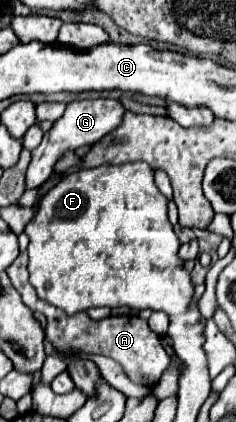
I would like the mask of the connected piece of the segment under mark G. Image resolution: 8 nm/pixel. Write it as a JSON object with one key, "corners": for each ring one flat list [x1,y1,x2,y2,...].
{"corners":[[93,99,93,101,71,101,67,103,67,109,63,117,59,117,53,127,43,135,43,141,39,147,31,151,31,163,27,169,27,189,39,187,47,181,47,177,53,173,55,163,67,153,75,151,83,145,93,145,101,137,105,137,109,131,117,129,123,123,125,107,117,99]]}

